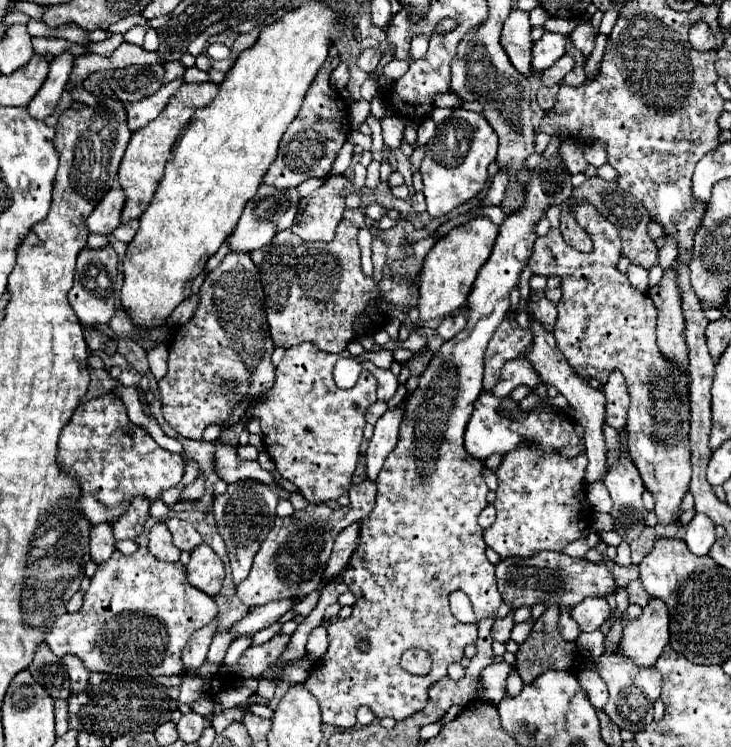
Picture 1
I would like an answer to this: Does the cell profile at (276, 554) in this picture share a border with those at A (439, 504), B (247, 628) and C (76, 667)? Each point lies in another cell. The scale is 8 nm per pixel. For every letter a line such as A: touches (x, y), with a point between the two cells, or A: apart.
A: touches (374, 502)
B: touches (273, 601)
C: apart

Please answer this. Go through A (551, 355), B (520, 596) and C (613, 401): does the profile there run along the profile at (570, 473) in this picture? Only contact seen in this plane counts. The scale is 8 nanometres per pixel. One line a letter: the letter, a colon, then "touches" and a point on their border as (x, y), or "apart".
A: touches (585, 469)
B: touches (531, 557)
C: apart

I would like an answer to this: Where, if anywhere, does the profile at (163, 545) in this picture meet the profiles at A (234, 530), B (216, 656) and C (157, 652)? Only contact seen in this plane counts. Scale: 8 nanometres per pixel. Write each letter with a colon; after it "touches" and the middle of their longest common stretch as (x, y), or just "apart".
A: apart
B: apart
C: touches (160, 558)

